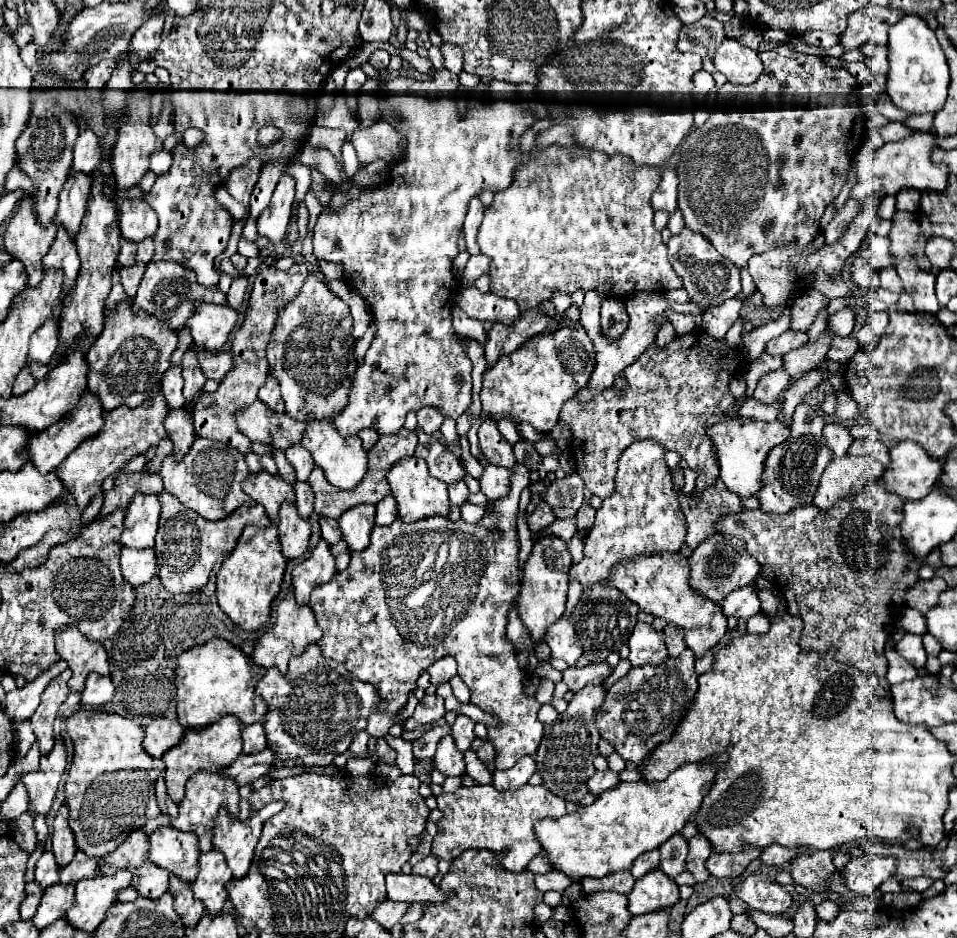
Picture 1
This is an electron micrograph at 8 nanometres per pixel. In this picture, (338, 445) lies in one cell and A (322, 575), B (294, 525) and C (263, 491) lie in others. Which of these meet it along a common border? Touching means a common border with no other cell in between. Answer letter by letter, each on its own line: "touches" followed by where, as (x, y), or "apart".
A: apart
B: apart
C: apart

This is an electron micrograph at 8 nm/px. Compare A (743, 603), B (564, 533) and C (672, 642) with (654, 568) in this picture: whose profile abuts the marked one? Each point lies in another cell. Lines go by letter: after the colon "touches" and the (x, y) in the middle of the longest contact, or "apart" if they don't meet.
A: touches (723, 612)
B: apart
C: touches (682, 633)

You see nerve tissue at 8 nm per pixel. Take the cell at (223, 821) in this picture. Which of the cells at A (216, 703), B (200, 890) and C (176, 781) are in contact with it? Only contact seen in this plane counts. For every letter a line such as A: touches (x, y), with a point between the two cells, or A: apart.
A: apart
B: touches (225, 860)
C: apart

